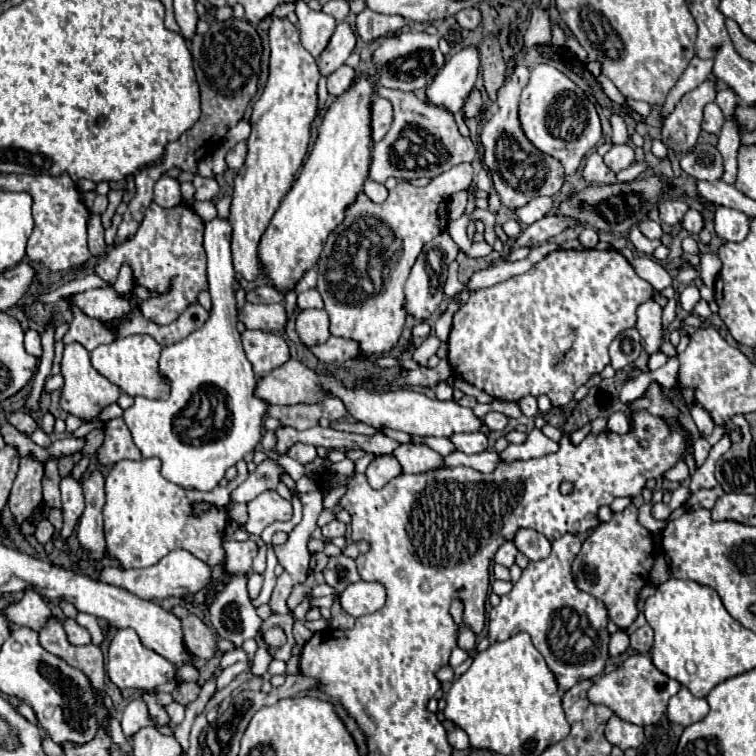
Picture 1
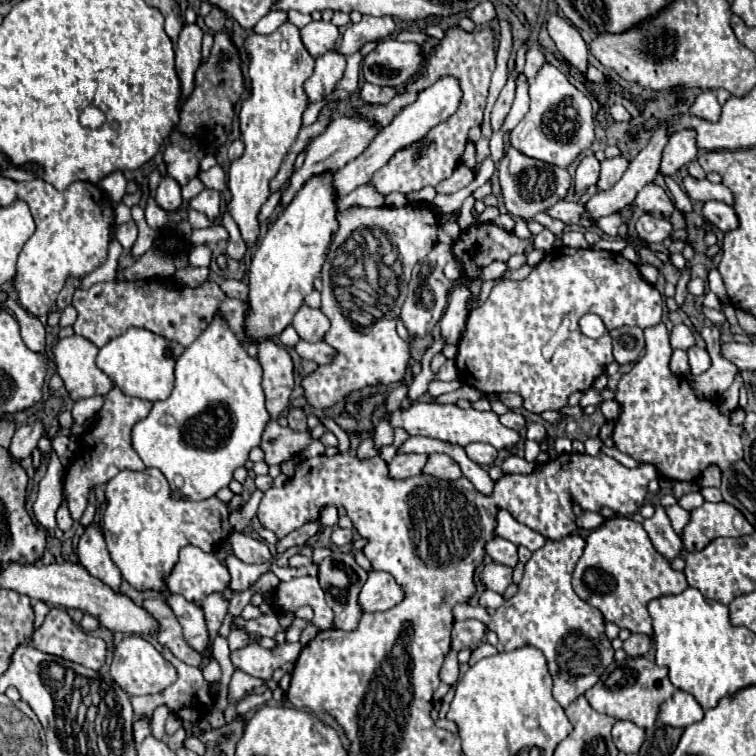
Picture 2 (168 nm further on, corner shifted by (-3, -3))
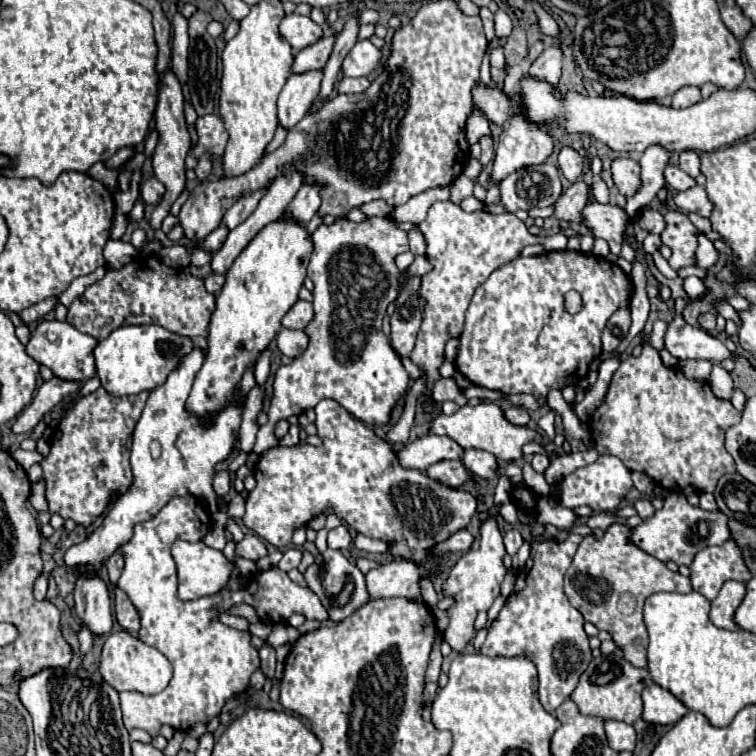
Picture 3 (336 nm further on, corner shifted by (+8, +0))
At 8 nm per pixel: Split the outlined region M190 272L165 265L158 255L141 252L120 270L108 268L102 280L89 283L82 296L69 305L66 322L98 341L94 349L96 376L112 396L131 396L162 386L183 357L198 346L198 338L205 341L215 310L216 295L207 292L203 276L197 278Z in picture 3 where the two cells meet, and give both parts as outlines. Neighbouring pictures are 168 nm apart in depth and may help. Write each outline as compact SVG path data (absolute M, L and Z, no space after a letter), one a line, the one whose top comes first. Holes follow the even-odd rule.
M141 252L120 270L108 268L102 280L89 283L82 296L69 305L66 322L97 341L121 326L142 324L156 324L177 335L205 341L216 295L207 292L203 276L197 278L190 272L165 265L158 255Z
M156 324L127 325L117 328L107 338L98 341L94 349L96 376L112 396L131 396L153 391L162 386L169 374L177 369L184 356L198 346L188 336L177 335Z

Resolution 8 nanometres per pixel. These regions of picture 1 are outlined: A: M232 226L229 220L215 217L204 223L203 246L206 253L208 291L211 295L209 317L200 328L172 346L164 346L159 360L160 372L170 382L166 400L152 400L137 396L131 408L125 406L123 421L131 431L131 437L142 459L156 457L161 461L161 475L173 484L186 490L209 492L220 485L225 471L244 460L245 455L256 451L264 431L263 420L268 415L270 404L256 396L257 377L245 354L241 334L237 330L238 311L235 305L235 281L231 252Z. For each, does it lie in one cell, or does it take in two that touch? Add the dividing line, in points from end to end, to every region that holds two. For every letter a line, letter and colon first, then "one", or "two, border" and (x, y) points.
A: one

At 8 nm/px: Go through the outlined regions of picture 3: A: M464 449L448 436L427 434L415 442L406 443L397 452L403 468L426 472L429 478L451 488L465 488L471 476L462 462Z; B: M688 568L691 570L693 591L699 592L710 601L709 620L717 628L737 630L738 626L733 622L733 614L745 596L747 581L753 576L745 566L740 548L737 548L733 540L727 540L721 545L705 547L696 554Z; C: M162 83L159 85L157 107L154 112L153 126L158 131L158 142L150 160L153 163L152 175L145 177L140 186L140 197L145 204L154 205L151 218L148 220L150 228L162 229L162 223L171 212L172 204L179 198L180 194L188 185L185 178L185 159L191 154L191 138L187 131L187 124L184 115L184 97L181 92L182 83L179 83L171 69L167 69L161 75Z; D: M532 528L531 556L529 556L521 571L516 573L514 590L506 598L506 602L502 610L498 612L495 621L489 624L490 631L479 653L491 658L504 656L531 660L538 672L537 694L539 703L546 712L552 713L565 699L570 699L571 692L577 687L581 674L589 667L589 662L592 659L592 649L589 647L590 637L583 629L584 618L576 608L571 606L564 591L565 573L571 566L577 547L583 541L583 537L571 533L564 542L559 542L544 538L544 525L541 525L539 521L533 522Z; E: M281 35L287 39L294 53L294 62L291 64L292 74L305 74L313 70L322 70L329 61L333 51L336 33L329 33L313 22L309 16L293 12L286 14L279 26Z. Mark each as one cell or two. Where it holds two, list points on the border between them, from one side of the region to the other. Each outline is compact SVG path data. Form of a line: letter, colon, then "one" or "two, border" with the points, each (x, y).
A: two, border (461, 459), (441, 459), (433, 463), (426, 471)
B: two, border (745, 583), (729, 579), (710, 601)
C: two, border (151, 175), (165, 188), (161, 199), (154, 205)
D: one
E: two, border (322, 37), (308, 45), (294, 53)

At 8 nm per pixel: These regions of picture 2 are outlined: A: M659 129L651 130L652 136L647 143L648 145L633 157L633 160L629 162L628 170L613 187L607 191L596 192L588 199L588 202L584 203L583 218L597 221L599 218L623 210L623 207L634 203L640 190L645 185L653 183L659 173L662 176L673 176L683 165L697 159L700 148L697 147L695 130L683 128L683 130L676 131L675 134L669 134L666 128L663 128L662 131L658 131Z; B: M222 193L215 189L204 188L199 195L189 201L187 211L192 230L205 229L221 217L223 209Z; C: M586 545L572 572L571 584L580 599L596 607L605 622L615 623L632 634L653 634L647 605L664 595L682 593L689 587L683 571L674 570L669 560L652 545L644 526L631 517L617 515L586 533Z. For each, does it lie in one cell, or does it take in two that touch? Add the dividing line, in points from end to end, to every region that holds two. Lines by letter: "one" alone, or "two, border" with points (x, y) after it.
A: two, border (670, 134), (661, 152), (659, 172)
B: two, border (189, 209), (195, 208), (214, 220)
C: one

